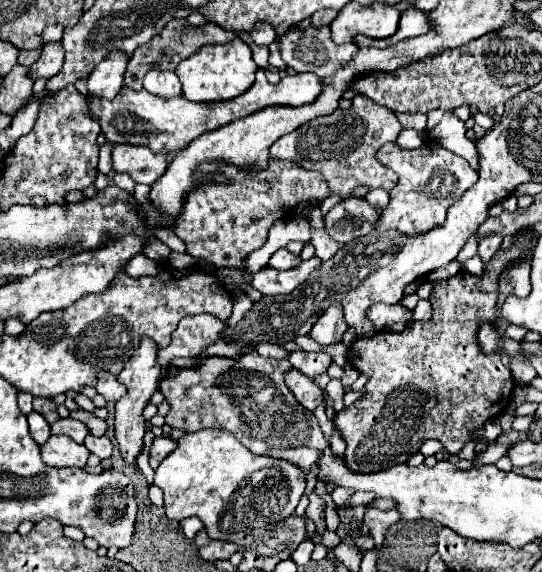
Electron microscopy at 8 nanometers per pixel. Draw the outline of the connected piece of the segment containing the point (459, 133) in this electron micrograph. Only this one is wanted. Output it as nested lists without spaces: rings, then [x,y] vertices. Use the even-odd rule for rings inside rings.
[[[445,112],[443,120],[437,124],[437,128],[429,132],[429,136],[437,140],[441,146],[445,146],[447,150],[463,156],[473,170],[479,168],[479,154],[475,142],[467,136],[465,124],[453,112]]]

